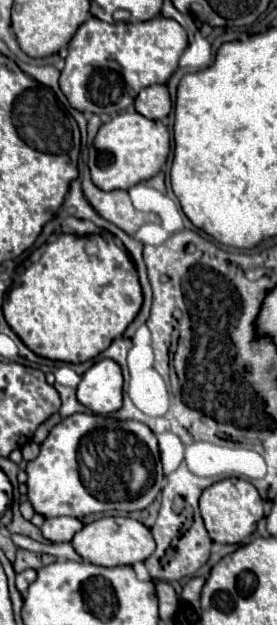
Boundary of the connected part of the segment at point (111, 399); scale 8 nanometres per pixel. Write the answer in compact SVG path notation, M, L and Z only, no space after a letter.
M98 360L78 384L78 400L94 414L110 414L122 408L122 370L110 360Z

